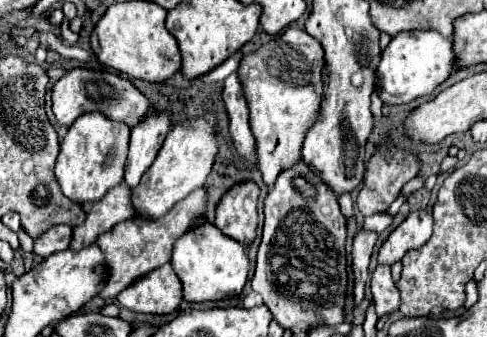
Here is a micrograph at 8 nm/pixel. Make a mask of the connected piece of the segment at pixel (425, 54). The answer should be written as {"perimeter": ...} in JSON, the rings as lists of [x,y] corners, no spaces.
{"perimeter":[[[434,29],[402,31],[394,35],[390,45],[382,51],[382,61],[378,65],[380,97],[384,103],[390,103],[390,105],[410,103],[416,97],[430,95],[456,69],[458,69],[456,53],[450,37],[442,37]]]}

